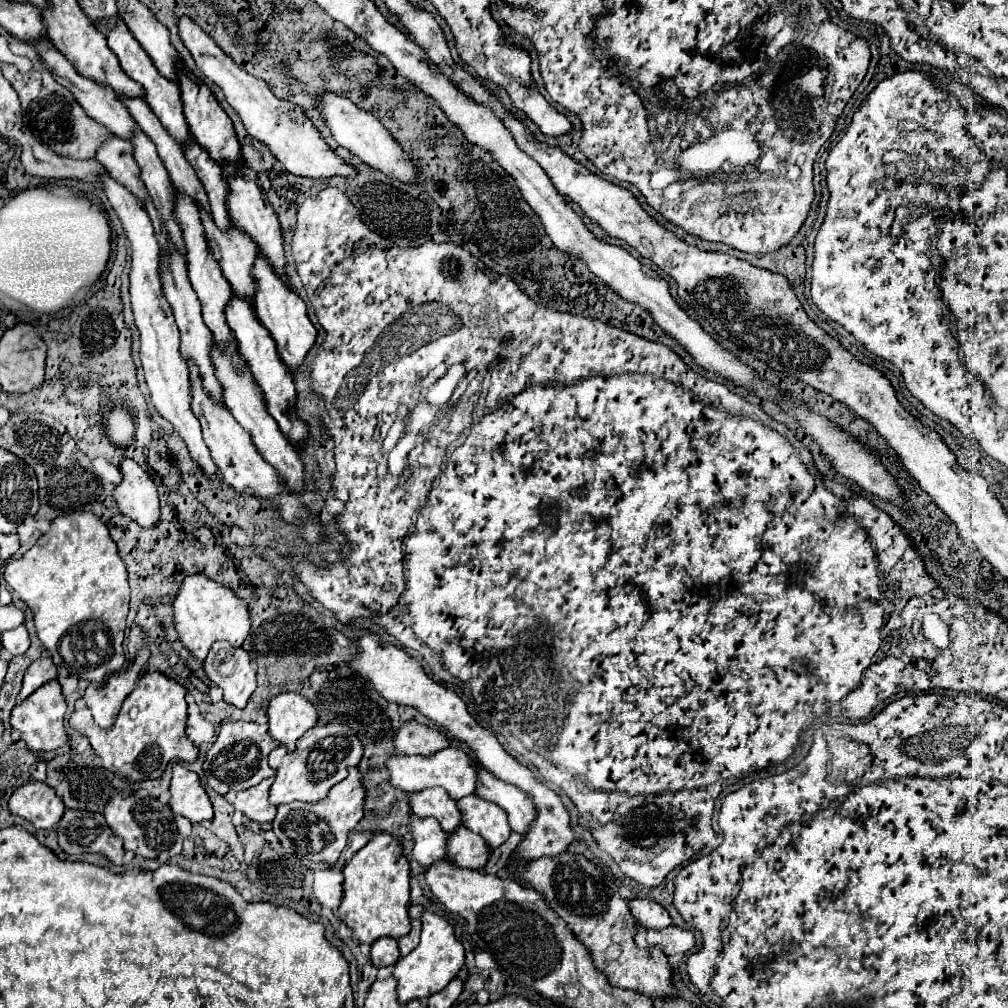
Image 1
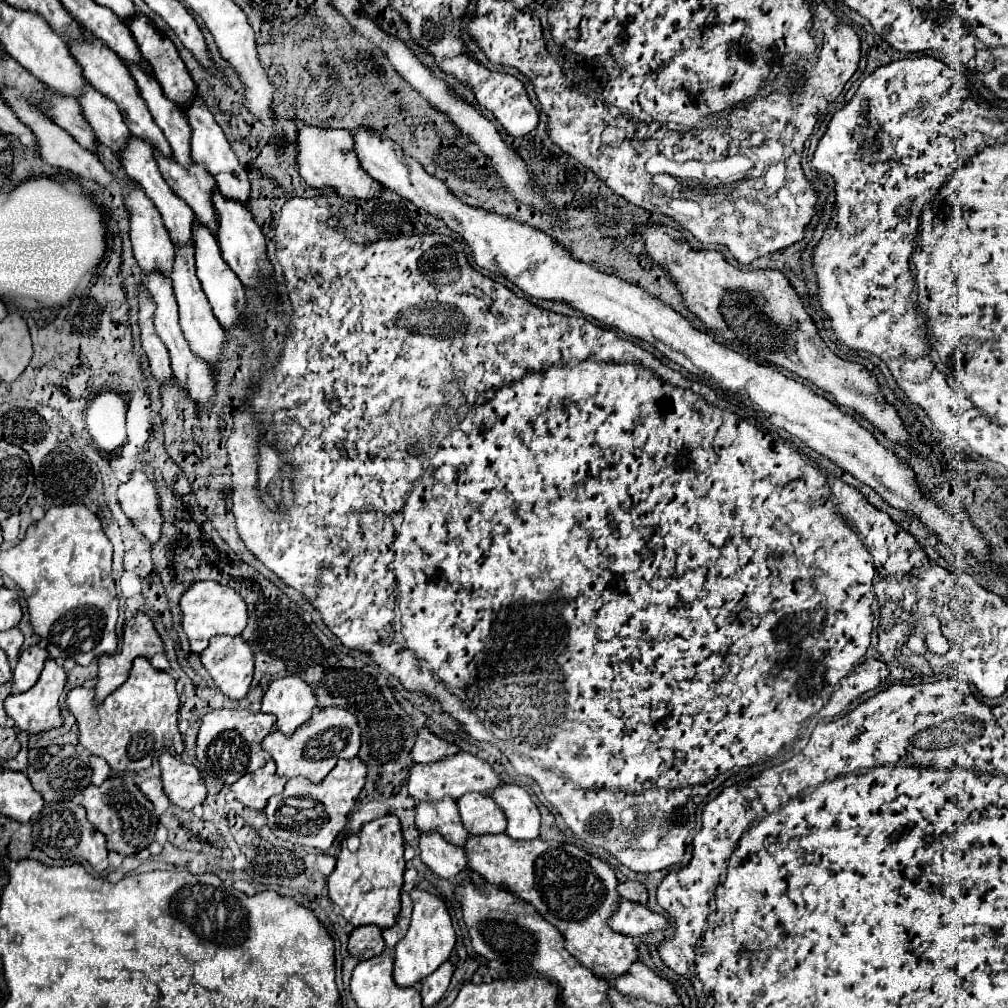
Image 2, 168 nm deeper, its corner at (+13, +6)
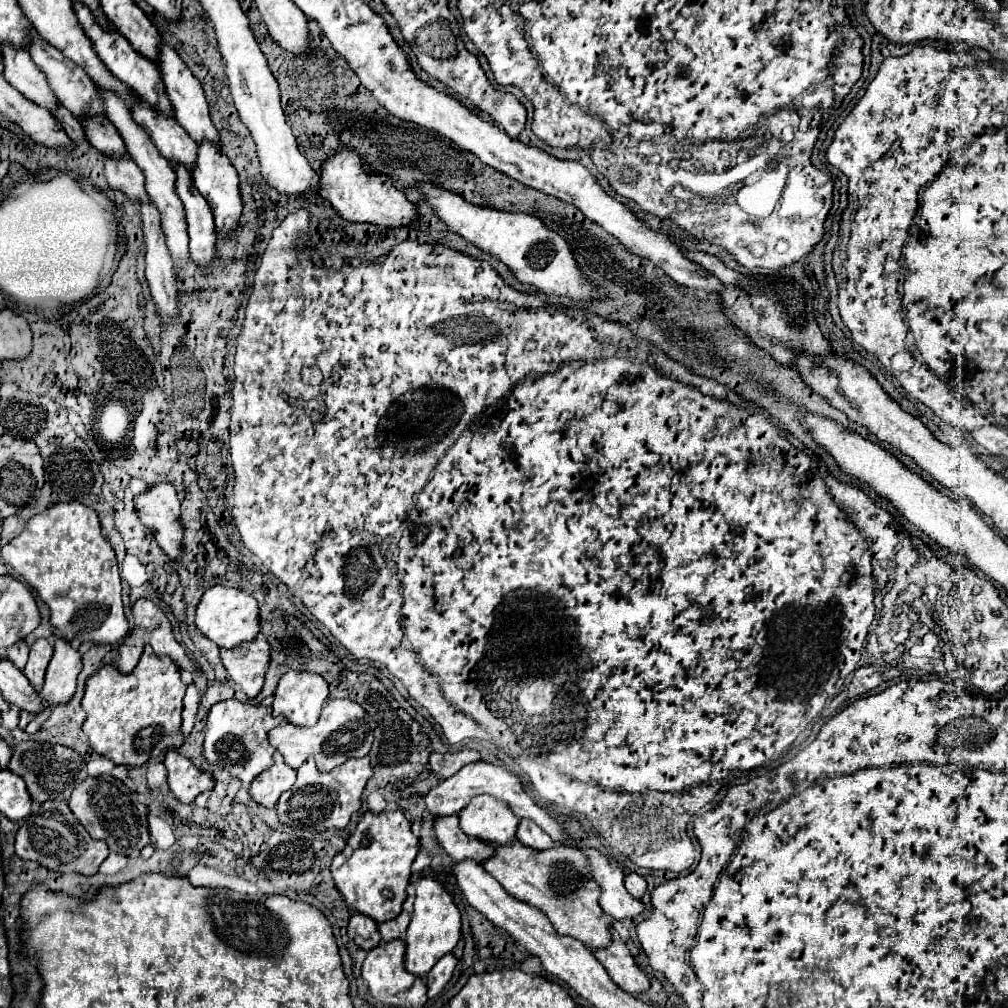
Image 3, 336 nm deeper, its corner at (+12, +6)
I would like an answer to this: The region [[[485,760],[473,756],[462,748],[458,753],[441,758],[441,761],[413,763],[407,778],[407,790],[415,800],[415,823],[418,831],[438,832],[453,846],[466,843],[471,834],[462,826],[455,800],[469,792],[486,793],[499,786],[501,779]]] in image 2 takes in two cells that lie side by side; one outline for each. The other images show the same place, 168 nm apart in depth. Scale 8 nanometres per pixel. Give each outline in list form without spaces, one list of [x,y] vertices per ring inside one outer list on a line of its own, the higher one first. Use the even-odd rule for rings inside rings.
[[[462,748],[458,753],[441,758],[441,761],[413,763],[407,778],[407,790],[415,801],[437,801],[444,797],[454,801],[469,792],[486,793],[499,786],[501,779],[485,760],[473,756]]]
[[[449,797],[437,801],[415,801],[415,823],[418,831],[434,830],[453,846],[463,847],[471,836],[462,826],[456,802]]]

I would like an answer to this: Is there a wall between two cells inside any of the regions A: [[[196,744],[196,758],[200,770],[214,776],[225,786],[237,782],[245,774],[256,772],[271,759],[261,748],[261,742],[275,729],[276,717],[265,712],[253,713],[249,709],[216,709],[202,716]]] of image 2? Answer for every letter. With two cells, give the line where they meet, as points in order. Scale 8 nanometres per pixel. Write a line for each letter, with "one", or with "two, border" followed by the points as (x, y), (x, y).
A: one

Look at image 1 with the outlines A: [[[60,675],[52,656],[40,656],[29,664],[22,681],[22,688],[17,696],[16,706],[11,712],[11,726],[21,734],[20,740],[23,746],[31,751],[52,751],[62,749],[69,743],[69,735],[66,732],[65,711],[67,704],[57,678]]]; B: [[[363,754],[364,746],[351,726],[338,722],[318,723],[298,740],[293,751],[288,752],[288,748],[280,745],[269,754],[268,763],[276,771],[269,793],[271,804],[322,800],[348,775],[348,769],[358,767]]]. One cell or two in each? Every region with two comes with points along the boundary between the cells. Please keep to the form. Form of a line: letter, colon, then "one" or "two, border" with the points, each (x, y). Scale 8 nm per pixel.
A: two, border (56, 679), (47, 681), (17, 704)
B: one

